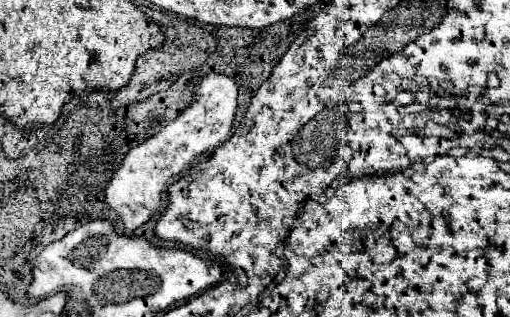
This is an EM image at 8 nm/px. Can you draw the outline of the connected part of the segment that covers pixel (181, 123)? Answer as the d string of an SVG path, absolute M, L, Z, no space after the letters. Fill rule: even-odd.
M209 72L195 88L195 98L193 104L189 108L185 108L173 122L169 122L165 128L161 128L159 134L151 136L149 140L145 140L143 144L131 148L125 158L121 160L117 172L113 174L111 182L105 188L105 202L109 204L109 208L117 214L119 224L123 226L123 230L127 234L131 234L133 230L137 230L141 224L145 224L159 208L163 202L163 194L167 190L167 186L179 179L179 176L187 174L189 168L193 166L193 162L197 160L197 156L201 156L203 152L211 152L215 150L219 144L223 144L229 136L231 130L231 122L237 110L237 86L229 76L223 74L215 74Z

